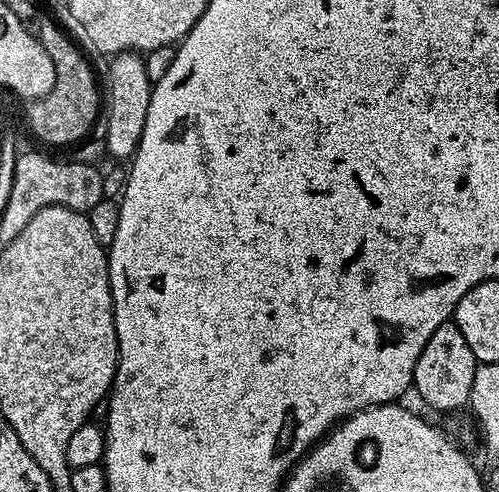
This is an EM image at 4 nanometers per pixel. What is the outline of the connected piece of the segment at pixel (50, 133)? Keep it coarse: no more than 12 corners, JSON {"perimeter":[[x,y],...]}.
{"perimeter":[[57,19],[38,40],[50,94],[26,120],[46,144],[77,145],[100,113],[87,53]]}

